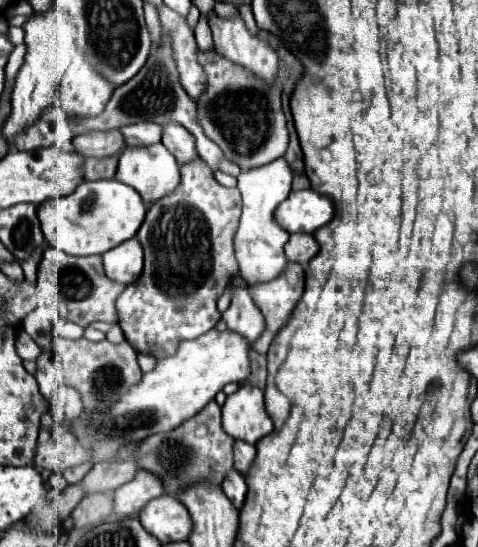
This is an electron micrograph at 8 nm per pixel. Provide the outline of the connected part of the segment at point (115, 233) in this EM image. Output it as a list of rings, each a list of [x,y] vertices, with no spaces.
[[[118,179],[82,181],[74,193],[38,205],[38,219],[48,243],[68,255],[102,255],[132,239],[142,225],[146,205],[140,193]]]

